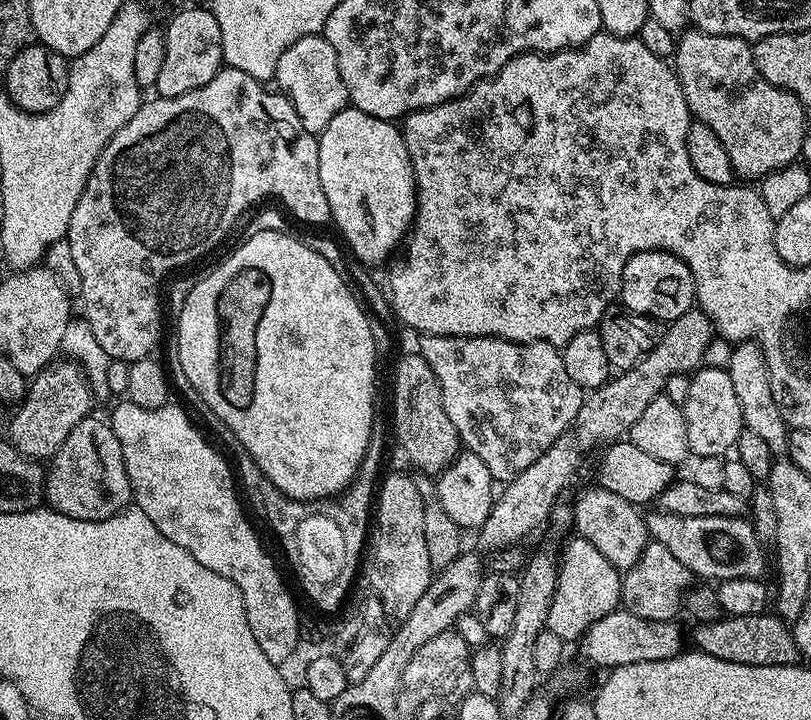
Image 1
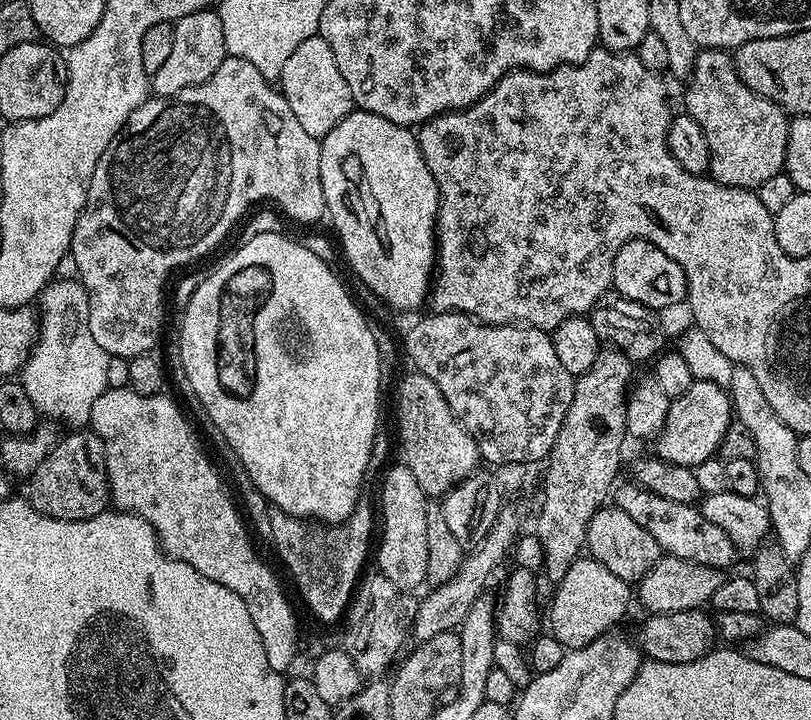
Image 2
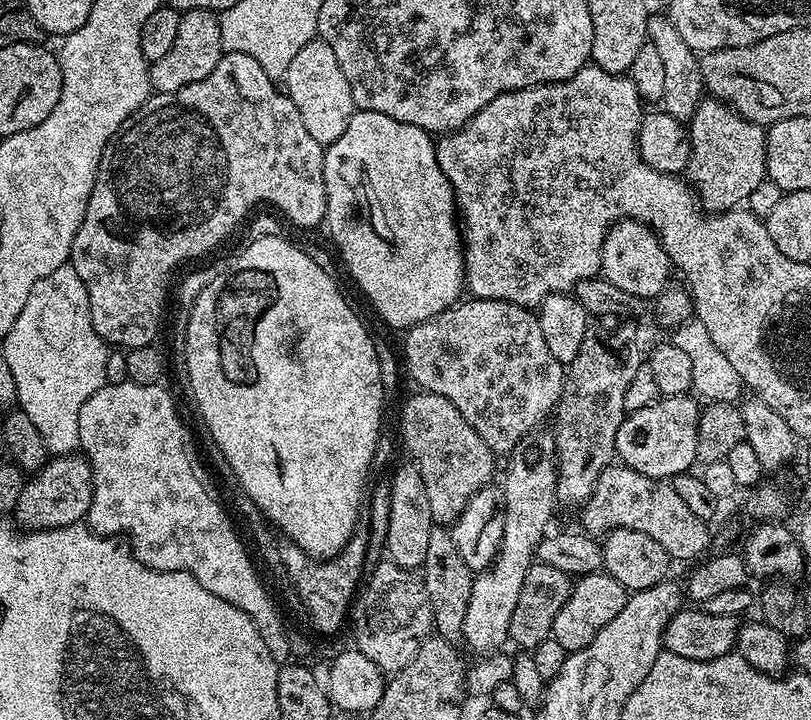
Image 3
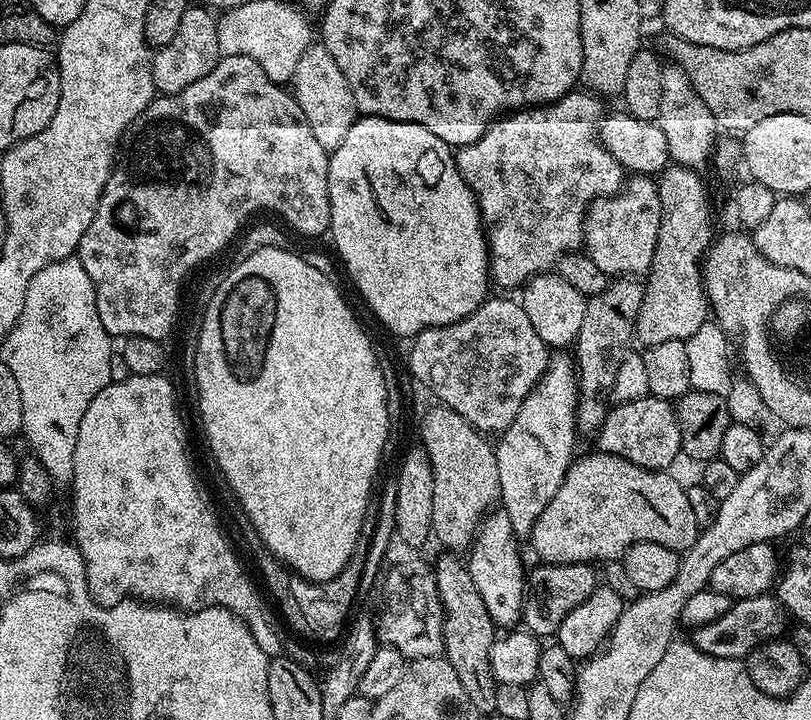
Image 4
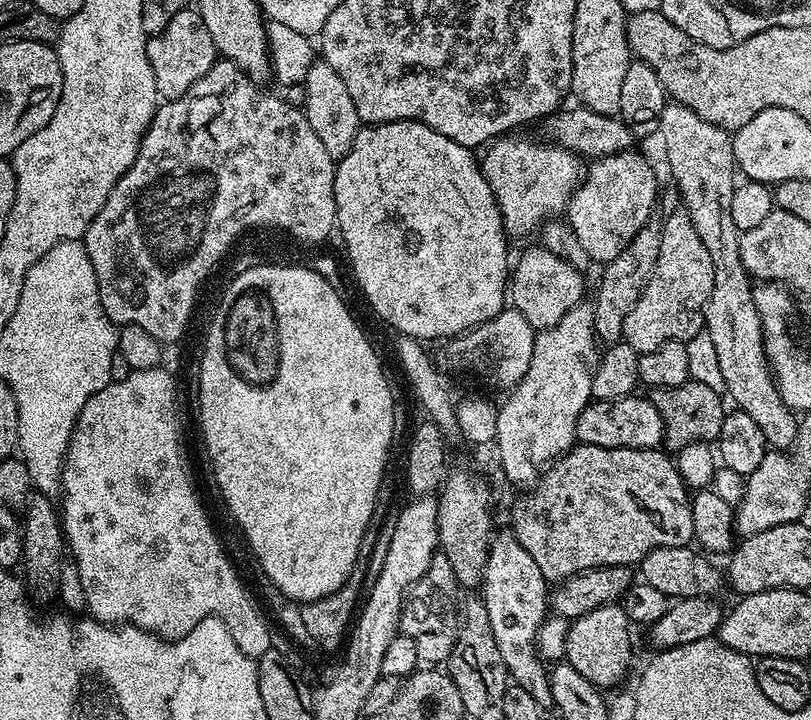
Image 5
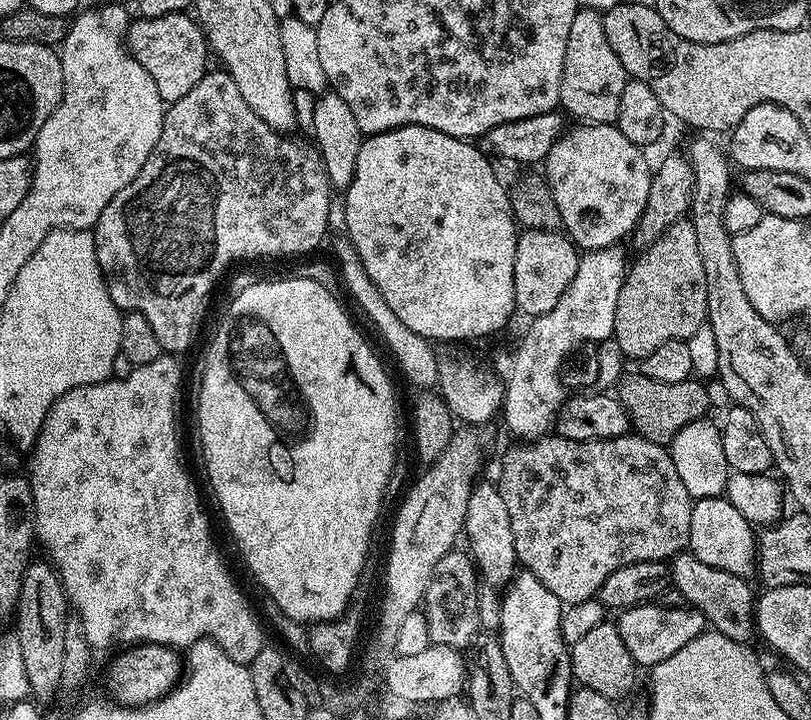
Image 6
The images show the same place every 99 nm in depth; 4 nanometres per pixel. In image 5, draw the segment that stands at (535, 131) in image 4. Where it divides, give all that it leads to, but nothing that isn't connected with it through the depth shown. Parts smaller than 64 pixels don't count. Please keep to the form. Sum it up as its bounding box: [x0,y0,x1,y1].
[482,138,582,238]

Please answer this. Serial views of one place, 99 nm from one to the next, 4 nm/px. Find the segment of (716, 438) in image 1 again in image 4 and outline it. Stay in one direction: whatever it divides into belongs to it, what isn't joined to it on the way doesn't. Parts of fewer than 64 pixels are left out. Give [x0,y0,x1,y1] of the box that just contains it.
[594,396,681,472]

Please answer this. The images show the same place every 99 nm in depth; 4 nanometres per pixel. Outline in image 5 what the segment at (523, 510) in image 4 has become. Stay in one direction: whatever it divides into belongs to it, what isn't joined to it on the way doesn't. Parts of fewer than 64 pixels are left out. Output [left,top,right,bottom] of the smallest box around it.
[495,304,598,485]

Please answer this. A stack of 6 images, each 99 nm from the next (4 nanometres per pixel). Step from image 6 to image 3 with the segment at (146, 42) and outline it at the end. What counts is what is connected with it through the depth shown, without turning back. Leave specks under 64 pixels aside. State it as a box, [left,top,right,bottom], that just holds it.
[148,8,225,93]

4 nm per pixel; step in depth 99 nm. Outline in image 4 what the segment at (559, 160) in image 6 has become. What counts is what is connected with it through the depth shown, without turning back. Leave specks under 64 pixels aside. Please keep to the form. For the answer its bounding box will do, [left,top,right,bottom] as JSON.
[583,175,660,278]

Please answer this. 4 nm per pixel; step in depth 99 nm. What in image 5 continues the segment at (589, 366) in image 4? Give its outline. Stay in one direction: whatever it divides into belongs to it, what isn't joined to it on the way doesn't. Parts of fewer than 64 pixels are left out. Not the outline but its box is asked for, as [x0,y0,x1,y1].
[592,218,664,345]

